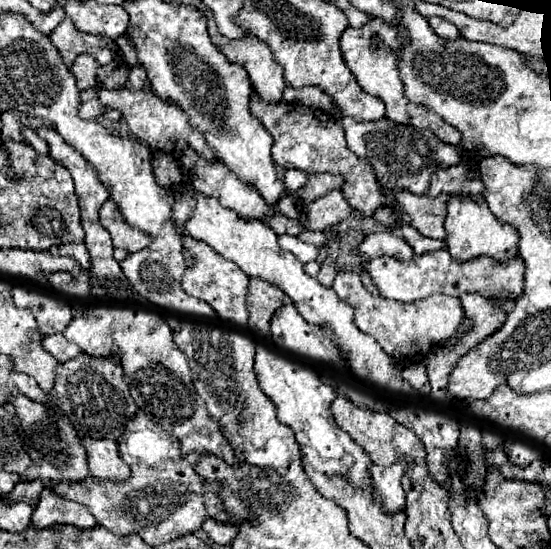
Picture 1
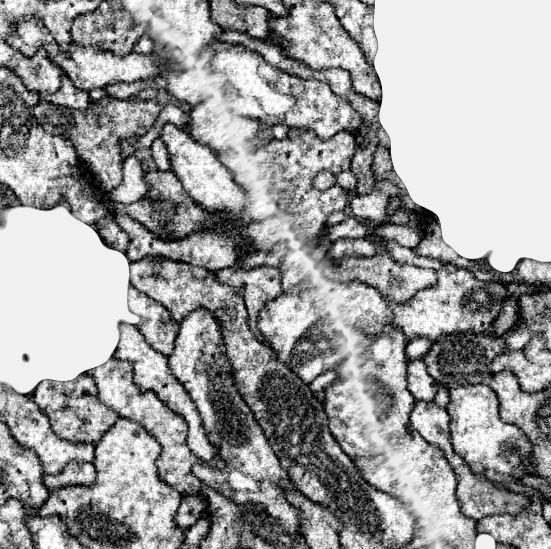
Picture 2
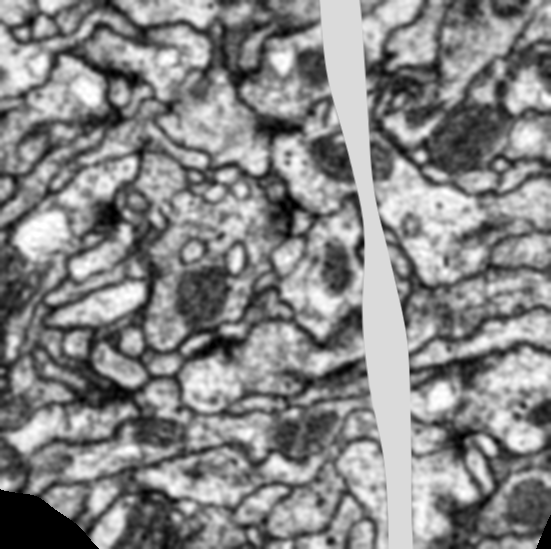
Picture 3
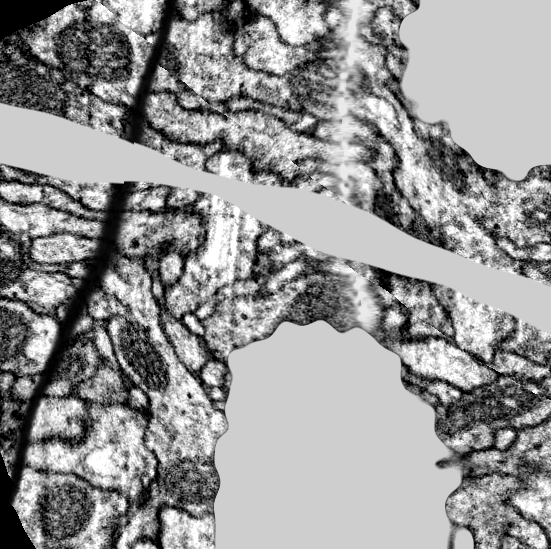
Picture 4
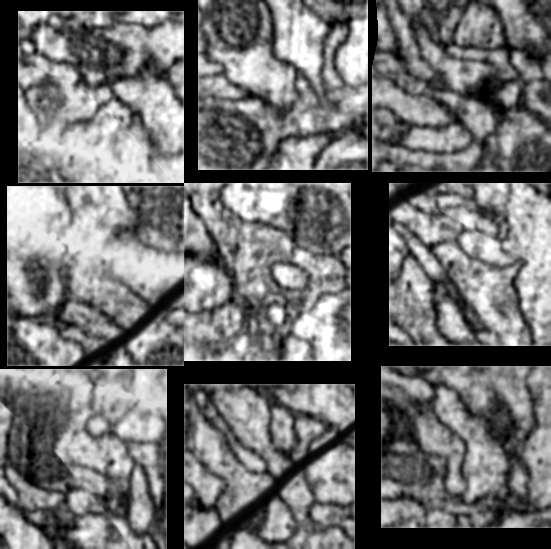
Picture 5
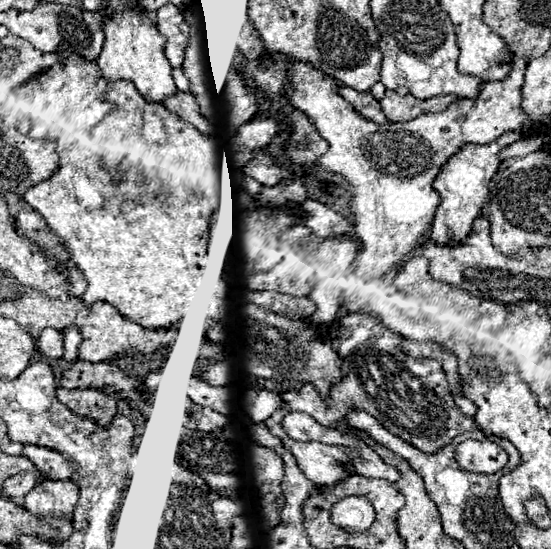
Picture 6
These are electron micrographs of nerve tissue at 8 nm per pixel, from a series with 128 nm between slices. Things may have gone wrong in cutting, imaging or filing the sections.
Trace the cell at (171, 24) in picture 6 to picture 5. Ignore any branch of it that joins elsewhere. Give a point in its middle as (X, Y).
(179, 77)

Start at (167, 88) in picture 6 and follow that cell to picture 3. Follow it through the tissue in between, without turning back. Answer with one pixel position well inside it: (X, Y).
(104, 306)

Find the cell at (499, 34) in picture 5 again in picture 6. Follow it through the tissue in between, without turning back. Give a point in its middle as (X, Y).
(92, 403)

